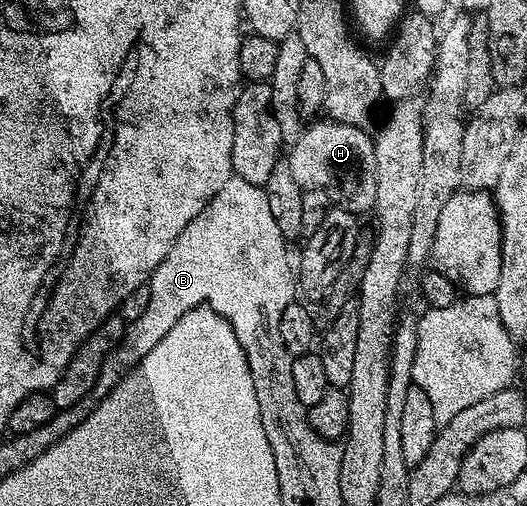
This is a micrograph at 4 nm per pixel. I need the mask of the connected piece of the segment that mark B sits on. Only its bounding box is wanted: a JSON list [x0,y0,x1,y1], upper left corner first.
[92,176,299,402]

